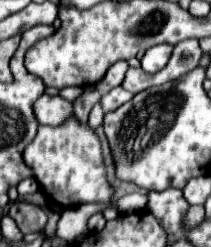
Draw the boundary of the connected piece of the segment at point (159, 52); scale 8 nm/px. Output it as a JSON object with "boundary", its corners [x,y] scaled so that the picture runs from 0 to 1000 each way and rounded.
{"boundary":[[[749,178],[749,186],[720,186],[720,194],[701,194],[692,202],[692,219],[673,227],[673,275],[692,283],[692,291],[711,291],[711,300],[730,300],[730,291],[749,291],[758,275],[777,275],[777,259],[796,251],[796,235],[806,235],[806,219],[815,219],[815,186],[806,178]]]}

